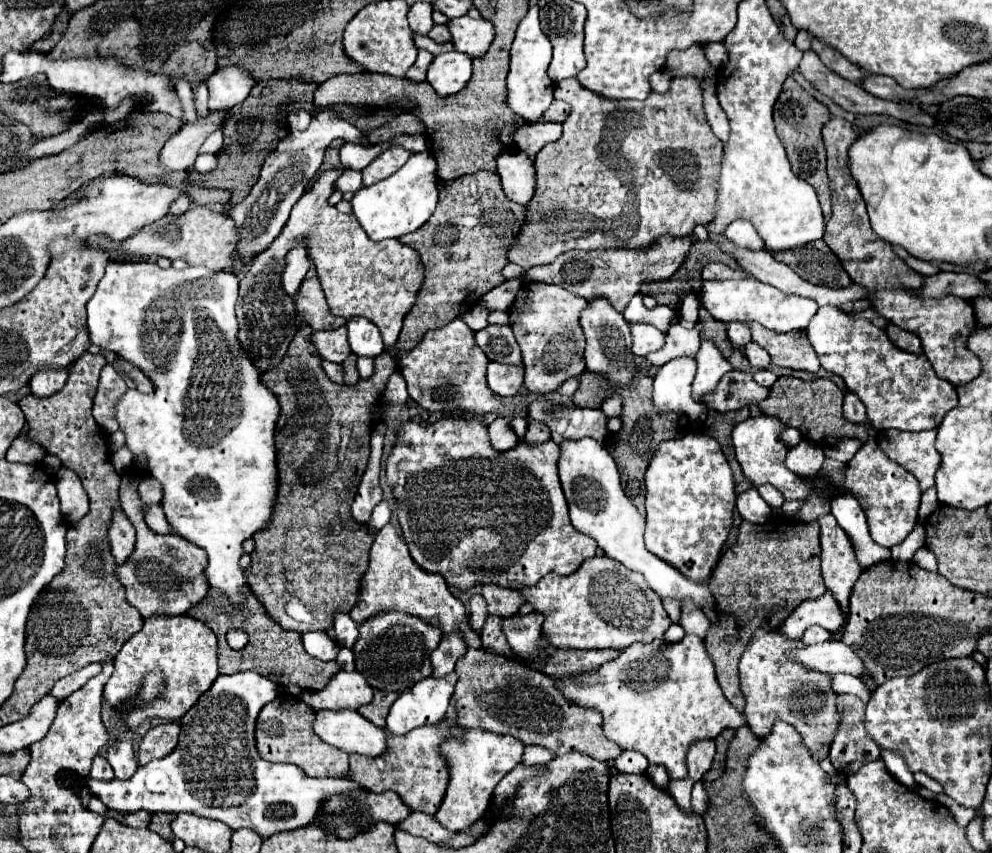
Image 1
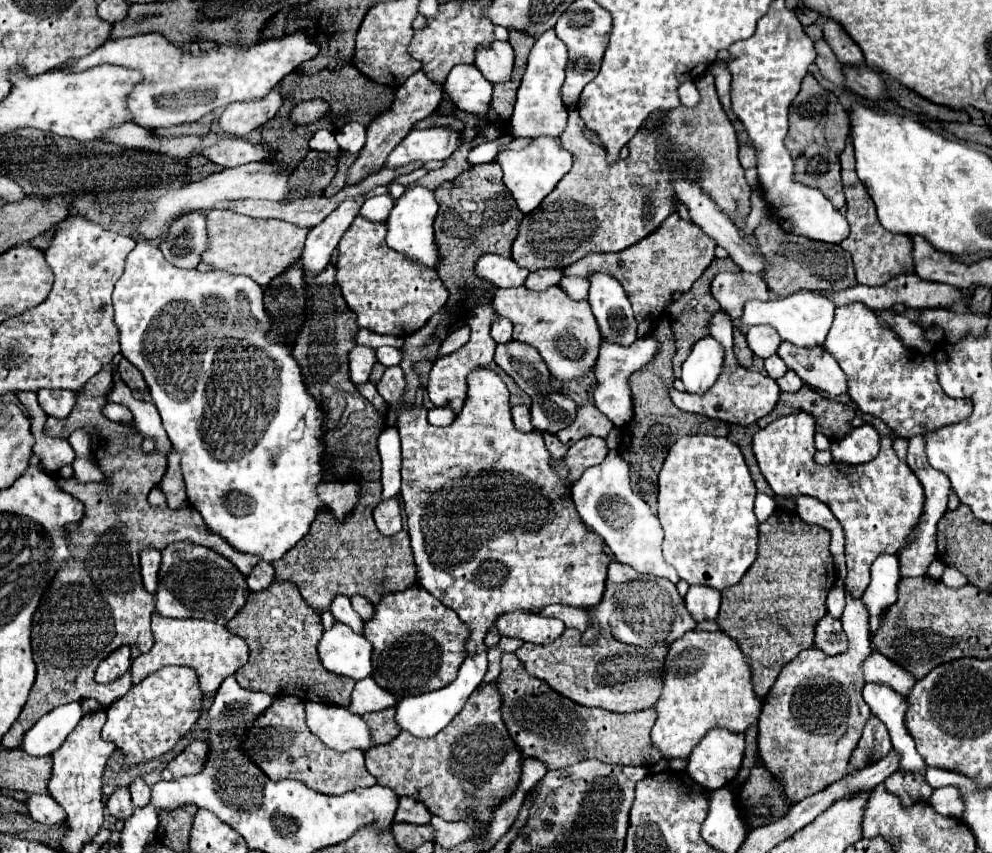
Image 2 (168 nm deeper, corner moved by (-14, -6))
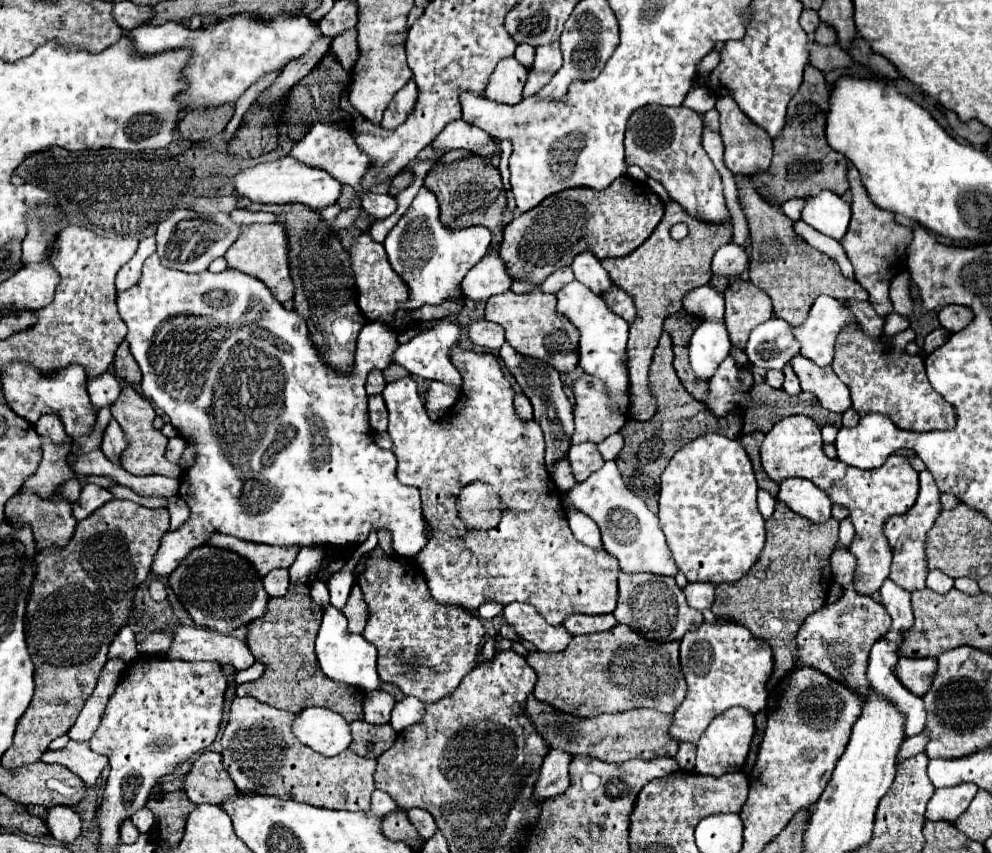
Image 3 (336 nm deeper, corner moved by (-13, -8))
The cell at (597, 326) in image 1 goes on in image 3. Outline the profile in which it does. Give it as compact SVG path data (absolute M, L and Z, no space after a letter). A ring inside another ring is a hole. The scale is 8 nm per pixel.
M590 252L578 254L572 262L572 270L574 270L576 280L588 286L598 296L604 296L612 286L610 274L600 266L600 260Z

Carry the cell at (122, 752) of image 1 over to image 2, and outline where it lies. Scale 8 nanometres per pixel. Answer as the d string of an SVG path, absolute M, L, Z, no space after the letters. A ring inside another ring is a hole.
M137 778L137 780L131 784L129 792L131 792L131 800L133 800L133 806L135 806L135 808L147 806L147 802L149 802L149 798L151 798L151 788L143 782L143 778Z

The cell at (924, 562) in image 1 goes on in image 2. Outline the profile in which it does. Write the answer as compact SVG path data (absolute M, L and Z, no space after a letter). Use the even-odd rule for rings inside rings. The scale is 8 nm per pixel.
M945 568L945 574L943 574L941 582L947 584L949 588L961 588L961 586L967 584L967 578L959 570L955 570L955 568Z

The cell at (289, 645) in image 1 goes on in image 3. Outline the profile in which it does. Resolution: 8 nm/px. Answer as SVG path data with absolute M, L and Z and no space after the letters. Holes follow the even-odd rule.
M290 584L286 596L270 598L266 614L246 626L246 644L252 656L266 666L264 674L254 682L238 684L236 696L252 696L260 702L274 704L274 708L290 710L294 714L308 706L320 706L342 714L348 722L360 720L364 716L364 692L356 686L330 680L322 674L318 666L314 654L314 640L322 622L322 612L324 610L310 598L308 584Z

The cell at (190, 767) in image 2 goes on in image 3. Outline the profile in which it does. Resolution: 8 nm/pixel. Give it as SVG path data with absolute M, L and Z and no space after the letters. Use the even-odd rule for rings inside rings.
M202 752L188 774L184 774L184 792L194 804L220 804L226 796L236 794L236 786L222 768L222 758L216 752Z

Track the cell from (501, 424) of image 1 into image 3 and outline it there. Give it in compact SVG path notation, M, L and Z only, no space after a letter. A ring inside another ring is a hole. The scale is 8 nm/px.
M518 394L514 398L514 408L516 408L516 414L520 416L520 420L532 420L532 404L524 394Z

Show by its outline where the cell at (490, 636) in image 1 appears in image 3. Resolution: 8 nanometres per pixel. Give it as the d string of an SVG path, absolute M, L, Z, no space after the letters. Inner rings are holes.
M618 624L606 632L598 634L580 634L574 636L564 652L528 652L526 662L534 668L538 680L534 686L534 696L538 700L546 700L554 704L554 708L562 712L570 712L574 716L598 716L604 712L626 712L632 708L654 708L666 714L672 714L674 708L684 700L684 676L680 672L678 662L678 642L650 642L646 648L646 640L638 636L634 630Z

